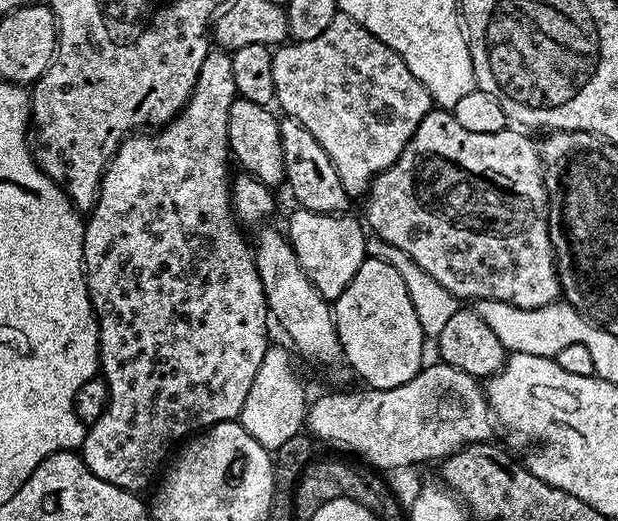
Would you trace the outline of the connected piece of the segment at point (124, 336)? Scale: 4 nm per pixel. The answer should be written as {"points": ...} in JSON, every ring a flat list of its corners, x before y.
{"points":[[223,49,209,50,206,61,202,61,202,69,198,73,198,81,188,104,180,114,151,133,133,133,120,142,120,148,112,154,112,160,106,165,104,176,100,178,96,203,84,224,84,280,88,282,88,296,96,314,100,342,99,374,108,387,108,404,98,421,94,421,84,432,82,458,89,475,102,477,102,481,110,481,110,485,118,485,131,493,143,492,143,487,152,478,157,478,156,470,164,458,169,458,168,450,175,439,184,441,193,433,203,432,215,423,239,420,246,395,254,384,259,366,270,346,270,312,266,293,258,277,253,248,249,240,248,243,244,240,244,235,240,232,241,224,232,209,232,184,230,174,228,175,228,110,237,97,231,54]]}

